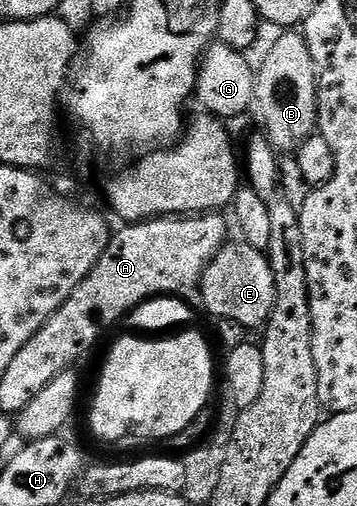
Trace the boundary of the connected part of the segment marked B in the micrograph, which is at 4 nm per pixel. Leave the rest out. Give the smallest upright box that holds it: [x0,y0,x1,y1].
[256,32,318,151]

